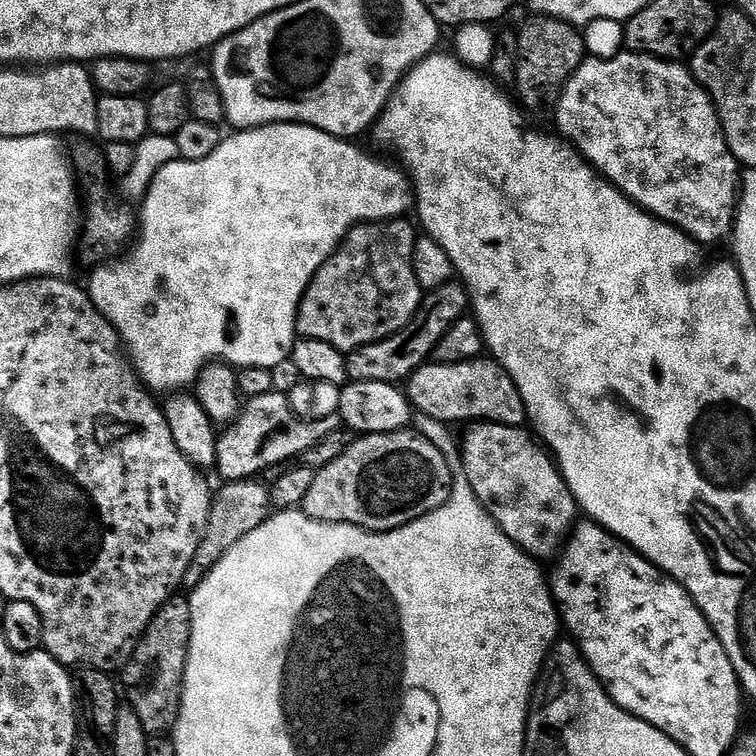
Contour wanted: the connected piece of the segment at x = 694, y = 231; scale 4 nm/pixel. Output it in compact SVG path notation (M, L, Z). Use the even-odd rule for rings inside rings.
M627 50L609 60L585 59L584 63L580 65L580 69L568 79L568 85L564 88L560 102L554 109L555 116L556 124L560 127L558 129L559 135L571 144L605 180L613 184L623 196L629 196L639 208L660 220L665 220L668 224L674 225L675 228L682 229L687 236L691 236L701 246L716 244L719 240L727 241L729 239L736 219L738 185L741 183L742 176L739 171L736 173L738 162L732 151L728 149L724 130L720 126L720 116L716 113L712 99L683 63L661 60L659 56L645 56L642 52Z

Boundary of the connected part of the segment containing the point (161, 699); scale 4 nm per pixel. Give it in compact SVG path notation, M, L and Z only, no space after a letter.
M173 596L157 610L148 624L148 629L137 640L132 659L122 669L122 692L126 697L127 707L132 708L134 714L138 714L138 722L142 722L142 726L152 738L171 733L180 717L184 671L192 629L192 605L185 597L183 600L182 596Z

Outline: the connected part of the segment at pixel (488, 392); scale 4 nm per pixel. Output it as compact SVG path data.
M491 358L467 360L461 364L438 364L435 362L423 364L418 371L408 377L406 395L413 409L419 415L421 412L422 415L429 416L432 420L445 420L448 424L460 424L463 420L472 420L468 422L505 424L518 428L526 420L526 409L518 386L512 381L510 373Z

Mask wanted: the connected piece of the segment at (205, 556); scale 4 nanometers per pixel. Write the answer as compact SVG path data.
M256 478L247 480L234 480L225 483L224 489L218 491L212 497L210 506L210 518L206 522L206 534L202 534L202 542L198 542L198 551L194 553L194 562L184 575L183 587L191 590L198 587L204 581L209 570L220 561L235 544L242 542L250 530L258 530L267 522L270 513L273 511L272 494L267 483L259 484L261 481Z

